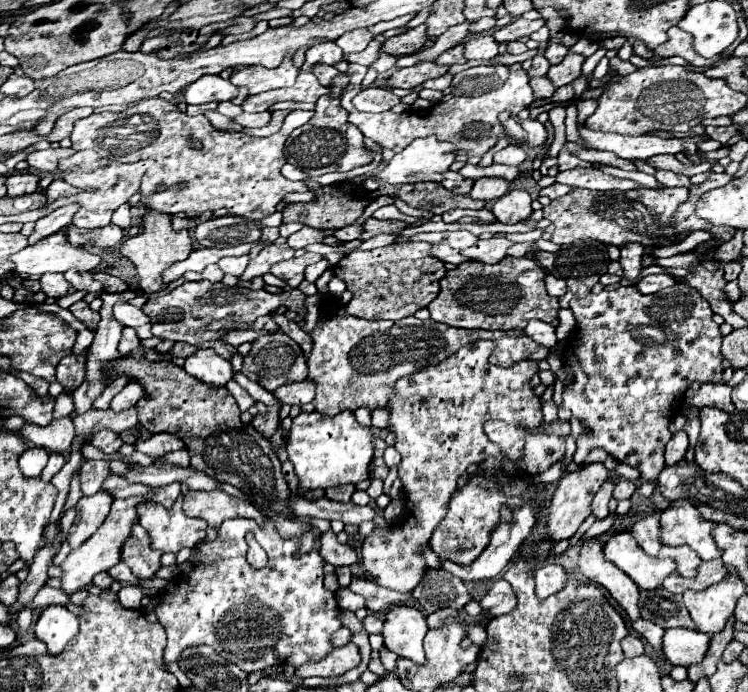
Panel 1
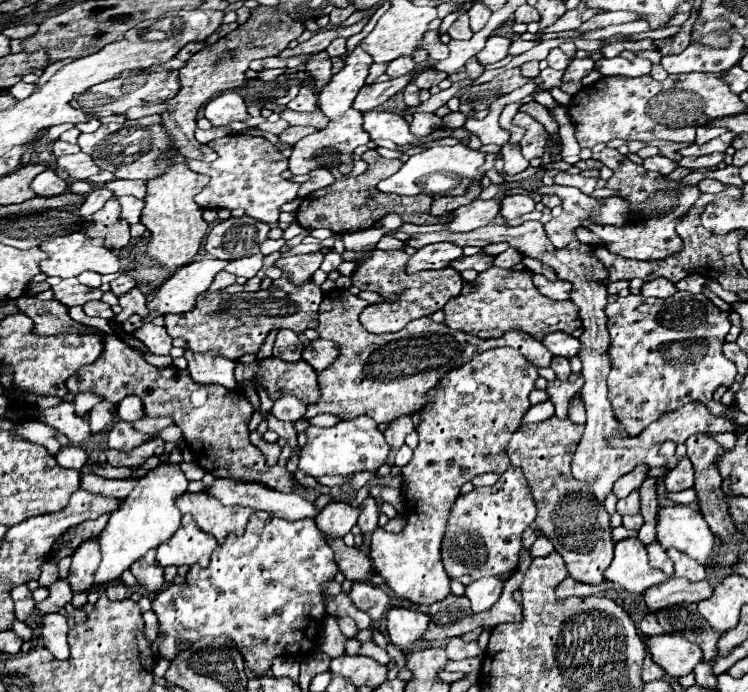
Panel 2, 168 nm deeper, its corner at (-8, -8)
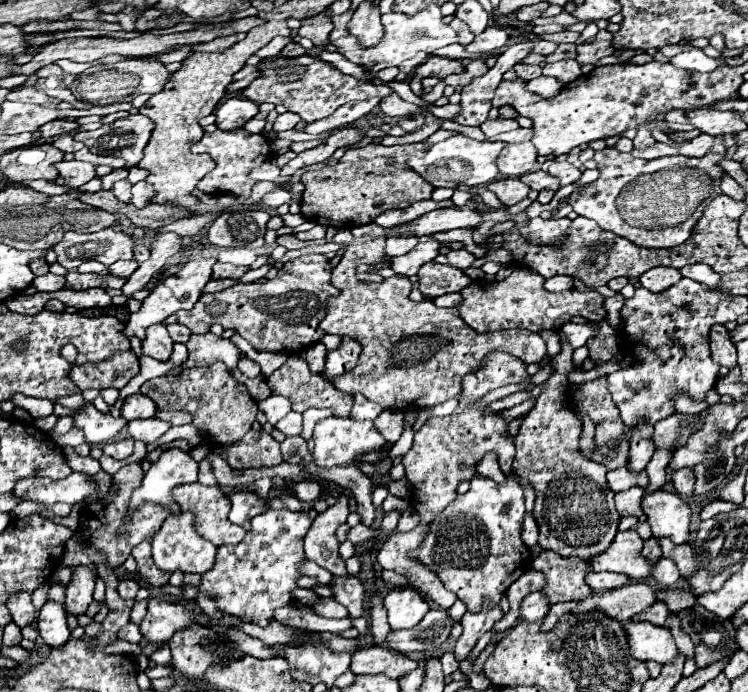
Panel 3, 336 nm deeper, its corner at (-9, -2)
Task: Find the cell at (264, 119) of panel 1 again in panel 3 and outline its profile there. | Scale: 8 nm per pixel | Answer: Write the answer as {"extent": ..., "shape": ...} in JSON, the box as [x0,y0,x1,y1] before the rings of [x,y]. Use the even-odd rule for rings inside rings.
{"extent":[274,113,300,133],"shape":[[[282,113],[282,115],[278,115],[276,117],[276,121],[274,121],[274,131],[276,133],[280,133],[280,131],[288,131],[288,129],[294,129],[296,125],[300,123],[300,117],[296,115],[296,113]]]}

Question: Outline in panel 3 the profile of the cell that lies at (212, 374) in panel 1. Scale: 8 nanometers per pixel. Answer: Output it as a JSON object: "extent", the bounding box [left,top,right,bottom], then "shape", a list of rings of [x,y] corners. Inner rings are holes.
{"extent":[182,333,240,371],"shape":[[[214,333],[204,335],[192,335],[186,343],[188,347],[188,359],[182,363],[182,367],[208,367],[214,361],[224,361],[230,371],[236,369],[240,351],[238,347],[224,337],[218,337]]]}

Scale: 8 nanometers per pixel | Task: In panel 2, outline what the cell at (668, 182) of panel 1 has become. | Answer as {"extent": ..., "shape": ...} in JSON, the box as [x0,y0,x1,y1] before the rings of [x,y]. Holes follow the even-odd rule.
{"extent":[643,155,675,175],"shape":[[[653,155],[653,157],[647,157],[643,159],[643,167],[647,171],[657,171],[657,173],[663,173],[663,175],[669,175],[675,171],[675,161],[663,157],[663,155]]]}

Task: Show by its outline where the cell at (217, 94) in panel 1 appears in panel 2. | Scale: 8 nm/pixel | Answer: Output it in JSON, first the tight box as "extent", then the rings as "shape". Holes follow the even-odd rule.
{"extent":[203,91,249,127],"shape":[[[237,91],[221,93],[221,97],[215,97],[213,101],[209,101],[205,105],[203,113],[211,121],[213,127],[225,127],[225,125],[229,125],[233,121],[249,119],[247,105],[245,105],[243,97]]]}

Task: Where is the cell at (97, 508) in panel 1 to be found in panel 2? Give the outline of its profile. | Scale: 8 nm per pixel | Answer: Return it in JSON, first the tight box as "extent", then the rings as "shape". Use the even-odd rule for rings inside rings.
{"extent":[67,539,101,591],"shape":[[[97,539],[83,541],[75,549],[71,571],[69,571],[69,577],[67,577],[73,591],[89,591],[89,589],[93,589],[93,585],[95,585],[93,575],[97,571],[99,561],[101,561],[101,553],[99,553]]]}

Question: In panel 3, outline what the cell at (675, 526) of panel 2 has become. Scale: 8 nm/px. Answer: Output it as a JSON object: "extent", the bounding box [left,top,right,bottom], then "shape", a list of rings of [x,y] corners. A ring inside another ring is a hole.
{"extent":[642,491,692,543],"shape":[[[654,491],[644,495],[642,509],[648,517],[654,537],[670,537],[674,543],[690,541],[692,509],[676,493]]]}

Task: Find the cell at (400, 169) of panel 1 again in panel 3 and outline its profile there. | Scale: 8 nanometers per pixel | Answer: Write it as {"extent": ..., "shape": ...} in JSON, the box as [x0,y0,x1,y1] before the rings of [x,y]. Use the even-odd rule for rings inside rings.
{"extent":[406,135,502,187],"shape":[[[452,135],[446,141],[432,145],[424,155],[414,155],[408,159],[406,167],[416,171],[432,187],[458,187],[458,185],[484,185],[498,175],[496,157],[502,151],[502,141],[474,141],[464,135]]]}

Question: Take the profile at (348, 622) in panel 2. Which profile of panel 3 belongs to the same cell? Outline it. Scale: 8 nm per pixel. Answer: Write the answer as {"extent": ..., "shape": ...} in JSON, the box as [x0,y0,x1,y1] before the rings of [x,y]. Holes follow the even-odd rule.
{"extent":[312,599,348,619],"shape":[[[318,599],[318,603],[312,607],[314,613],[318,613],[320,617],[332,617],[332,619],[344,619],[348,617],[346,607],[342,607],[338,601],[334,599]]]}

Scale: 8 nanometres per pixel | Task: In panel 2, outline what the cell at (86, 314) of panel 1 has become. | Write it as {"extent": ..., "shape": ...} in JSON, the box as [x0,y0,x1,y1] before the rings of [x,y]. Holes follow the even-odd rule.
{"extent":[83,301,115,319],"shape":[[[89,301],[83,305],[83,311],[87,315],[97,315],[97,317],[103,317],[103,319],[113,319],[115,313],[111,311],[111,307],[103,301]]]}

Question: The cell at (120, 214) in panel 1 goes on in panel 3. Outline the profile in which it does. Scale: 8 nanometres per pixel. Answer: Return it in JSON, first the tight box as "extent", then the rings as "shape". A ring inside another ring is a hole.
{"extent":[130,181,154,209],"shape":[[[140,181],[140,183],[132,185],[132,201],[130,201],[130,203],[132,203],[134,207],[142,209],[142,207],[148,205],[150,195],[154,195],[154,187],[152,187],[150,183],[146,183],[146,181]]]}

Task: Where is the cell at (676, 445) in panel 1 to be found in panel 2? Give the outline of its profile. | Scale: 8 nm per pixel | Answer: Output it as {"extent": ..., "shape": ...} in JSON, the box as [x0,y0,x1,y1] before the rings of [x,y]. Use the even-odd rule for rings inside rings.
{"extent":[665,457,693,491],"shape":[[[687,457],[679,461],[675,469],[669,471],[669,475],[665,477],[665,487],[667,491],[685,491],[693,487],[693,465]]]}

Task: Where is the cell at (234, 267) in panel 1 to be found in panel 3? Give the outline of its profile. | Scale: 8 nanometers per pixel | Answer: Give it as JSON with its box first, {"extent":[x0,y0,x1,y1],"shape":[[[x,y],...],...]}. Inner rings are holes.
{"extent":[218,249,256,265],"shape":[[[226,249],[218,253],[220,263],[232,263],[232,265],[252,265],[256,261],[256,251],[254,249]]]}

